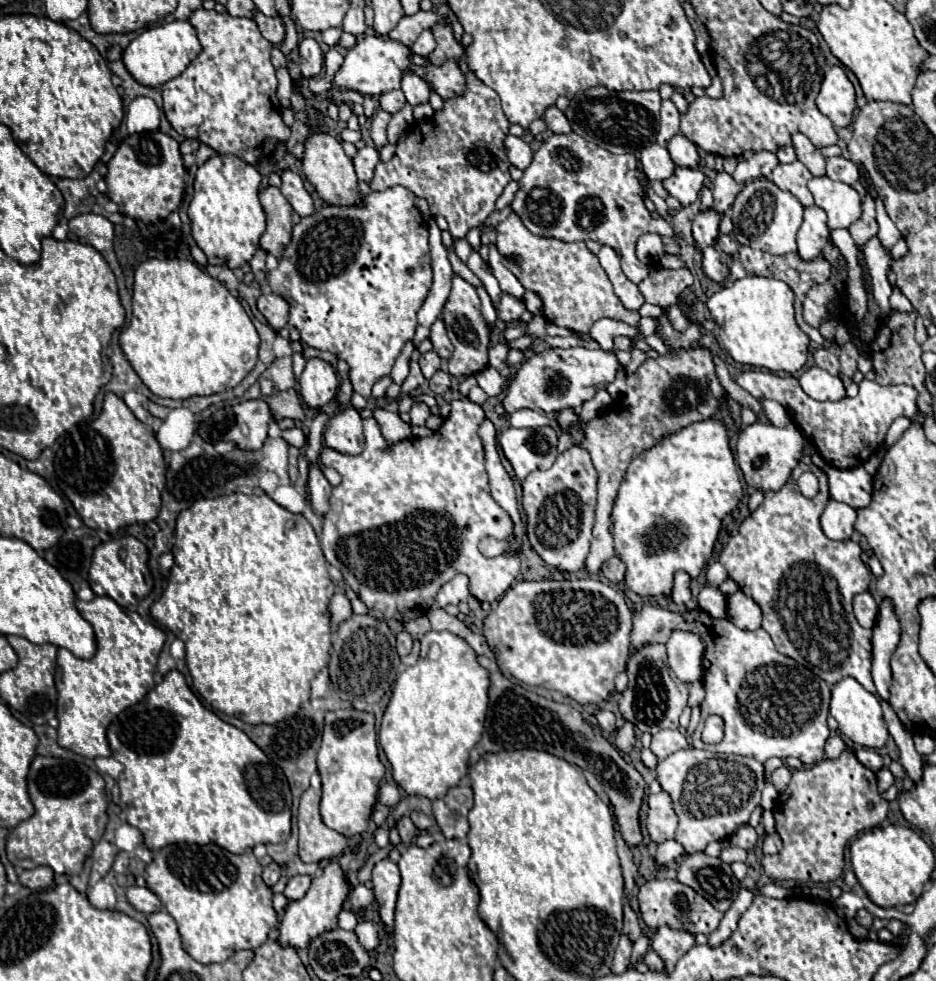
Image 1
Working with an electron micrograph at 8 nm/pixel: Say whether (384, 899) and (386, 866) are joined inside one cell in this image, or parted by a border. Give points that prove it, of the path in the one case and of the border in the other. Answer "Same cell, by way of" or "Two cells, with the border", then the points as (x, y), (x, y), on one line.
Same cell, by way of (387, 894), (388, 878)

